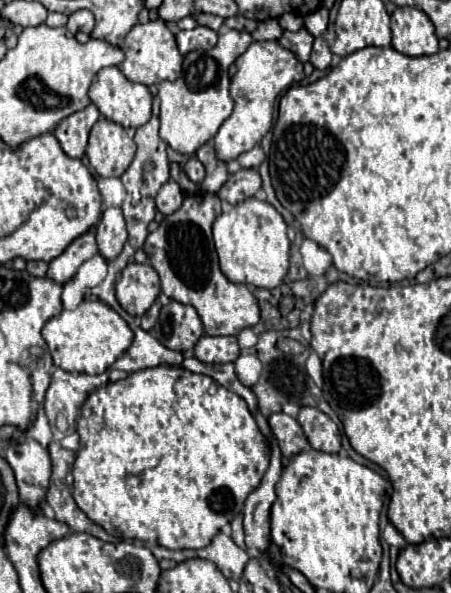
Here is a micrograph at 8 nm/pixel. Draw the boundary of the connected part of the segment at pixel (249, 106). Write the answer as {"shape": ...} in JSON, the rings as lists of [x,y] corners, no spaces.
{"shape":[[[253,42],[235,64],[237,74],[231,78],[231,98],[235,100],[235,108],[213,138],[217,158],[225,162],[235,160],[241,152],[247,152],[261,142],[261,138],[271,130],[275,100],[279,94],[305,78],[301,60],[277,42]]]}

